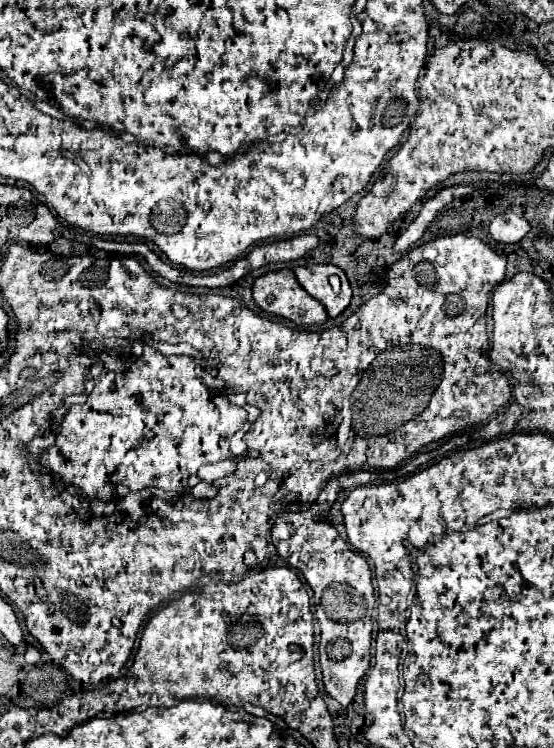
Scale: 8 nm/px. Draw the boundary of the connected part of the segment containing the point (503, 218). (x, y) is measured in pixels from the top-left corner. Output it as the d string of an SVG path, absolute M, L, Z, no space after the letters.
M505 212L499 214L497 218L493 218L489 232L493 236L493 240L503 242L503 244L517 244L523 240L523 236L531 230L529 222L513 212Z

